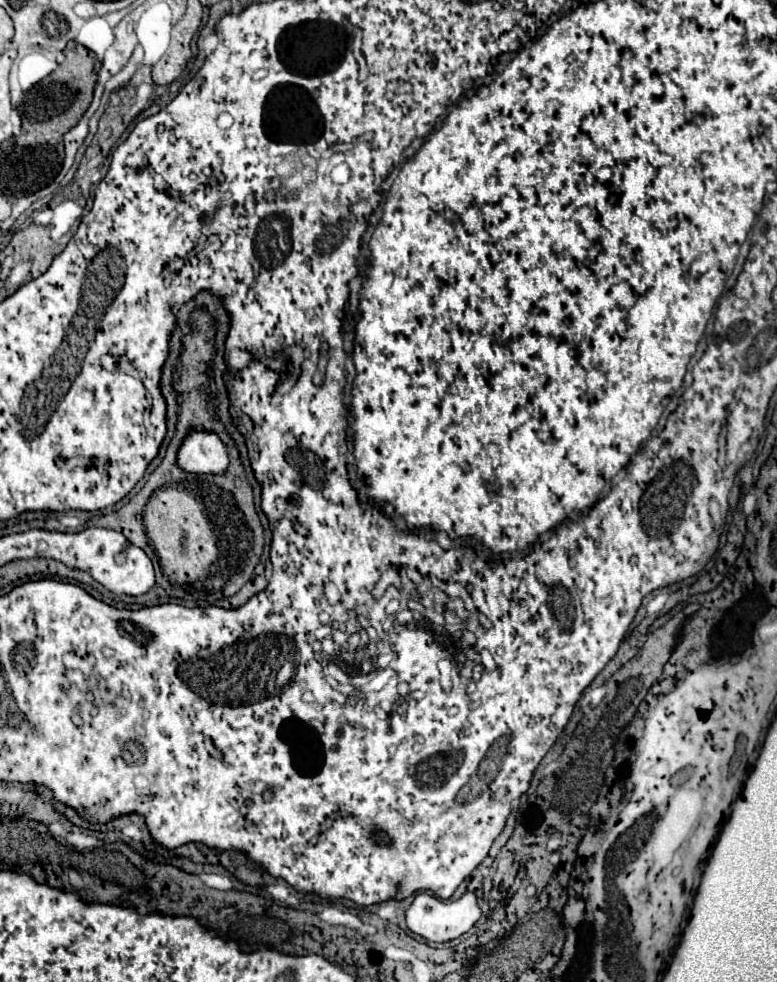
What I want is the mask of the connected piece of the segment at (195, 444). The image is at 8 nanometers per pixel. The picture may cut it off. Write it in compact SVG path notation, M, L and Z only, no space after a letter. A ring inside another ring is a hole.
M193 432L185 438L179 448L179 466L187 472L225 472L229 466L229 456L217 434Z

